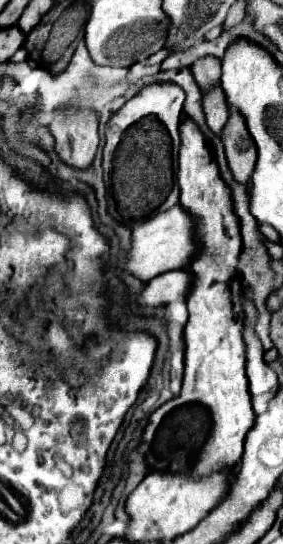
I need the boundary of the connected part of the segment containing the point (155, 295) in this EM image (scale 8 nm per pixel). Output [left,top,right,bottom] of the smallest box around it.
[139,268,193,306]

